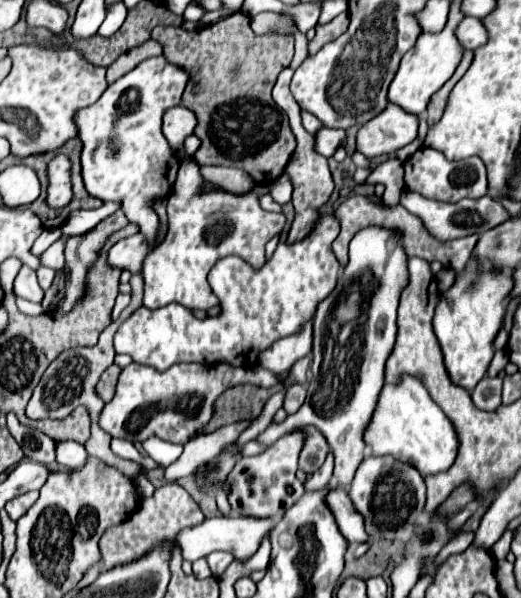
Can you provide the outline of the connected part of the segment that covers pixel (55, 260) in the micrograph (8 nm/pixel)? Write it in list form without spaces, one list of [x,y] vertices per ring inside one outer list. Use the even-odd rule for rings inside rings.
[[[60,237],[50,249],[46,249],[44,253],[42,253],[42,261],[44,261],[44,265],[46,267],[52,267],[52,269],[64,269],[64,243],[66,243],[66,239],[68,237]]]

